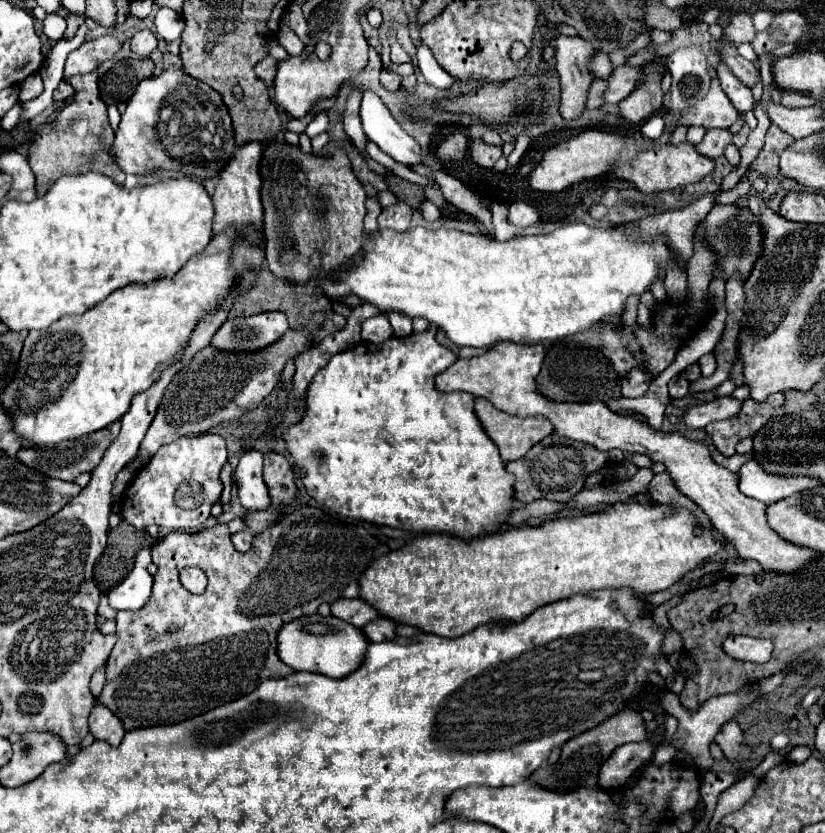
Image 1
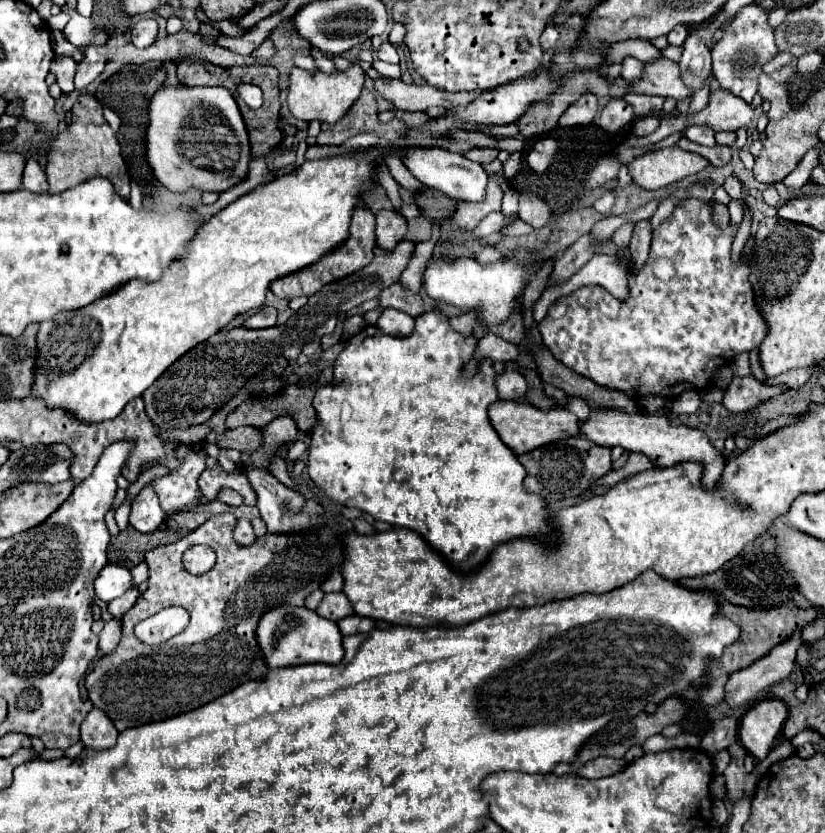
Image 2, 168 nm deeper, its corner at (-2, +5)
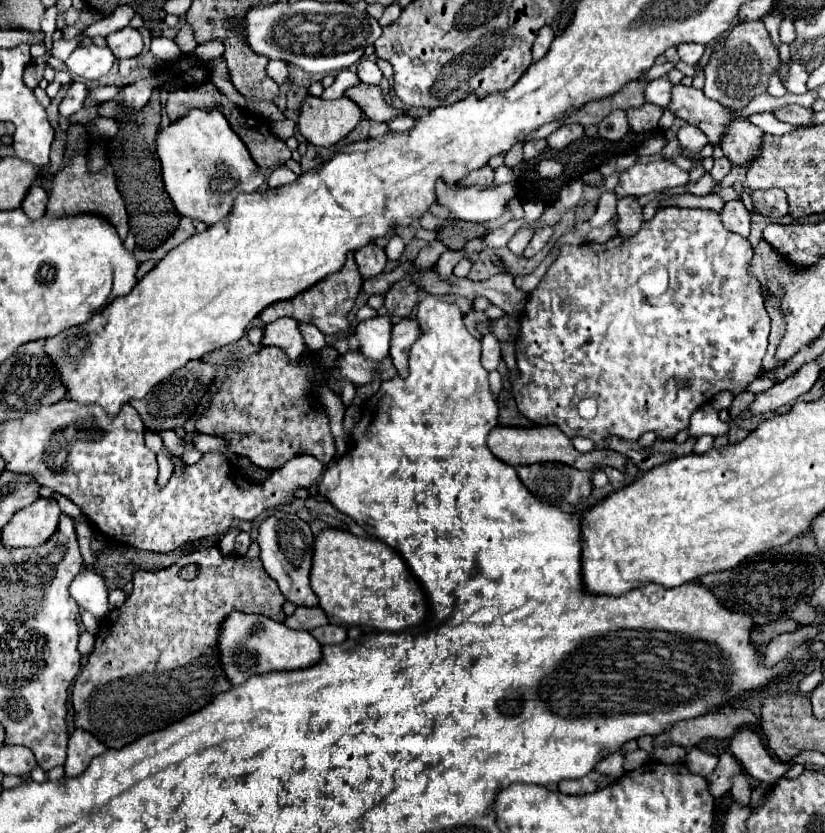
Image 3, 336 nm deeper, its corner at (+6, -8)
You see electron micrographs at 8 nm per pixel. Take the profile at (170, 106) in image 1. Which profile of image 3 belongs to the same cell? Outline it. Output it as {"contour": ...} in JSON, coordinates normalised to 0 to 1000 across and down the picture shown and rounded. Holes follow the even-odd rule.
{"contour":[[[234,130],[222,144],[193,156],[190,180],[198,199],[198,216],[212,250],[219,259],[244,264],[251,271],[258,271],[280,255],[290,230],[312,230],[321,218],[302,180],[263,132],[246,134]]]}

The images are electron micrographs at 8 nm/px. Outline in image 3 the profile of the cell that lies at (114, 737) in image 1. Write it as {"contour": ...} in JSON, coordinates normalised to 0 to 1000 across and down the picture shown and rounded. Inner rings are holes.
{"contour":[[[91,876],[86,884],[84,884],[84,896],[81,896],[81,912],[79,912],[79,932],[96,932],[105,920],[108,915],[125,905],[130,898],[115,888],[115,884],[110,884],[108,879],[101,879],[101,876]]]}

